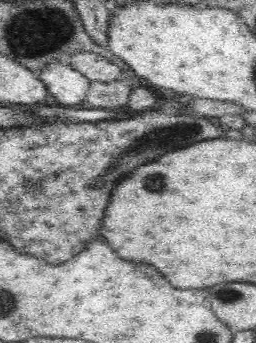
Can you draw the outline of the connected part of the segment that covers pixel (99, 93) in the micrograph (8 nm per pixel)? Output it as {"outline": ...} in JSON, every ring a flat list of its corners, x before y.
{"outline":[[127,77,103,83,90,81,90,88,85,99,79,103,80,107,93,107,95,109,111,109,111,107,122,107,129,103,132,86]]}

